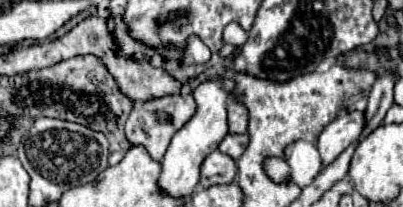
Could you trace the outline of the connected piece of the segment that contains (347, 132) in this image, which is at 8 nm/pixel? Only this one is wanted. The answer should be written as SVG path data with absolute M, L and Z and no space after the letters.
M355 110L351 114L339 114L323 128L317 138L317 150L321 154L323 166L329 166L351 142L359 138L363 124L363 112Z

